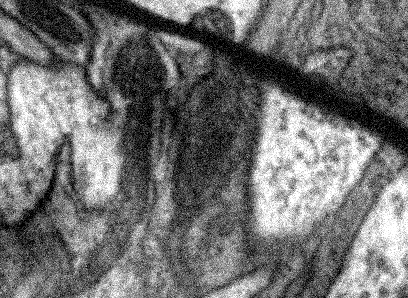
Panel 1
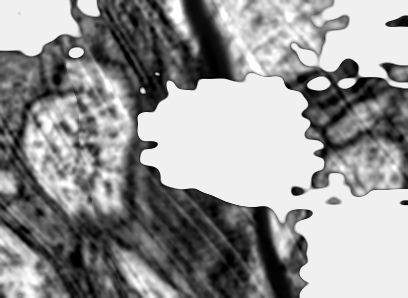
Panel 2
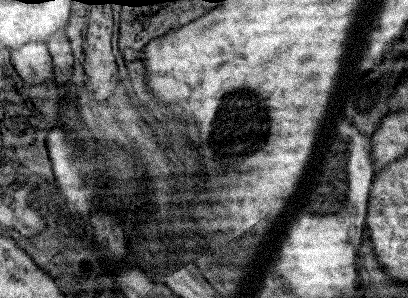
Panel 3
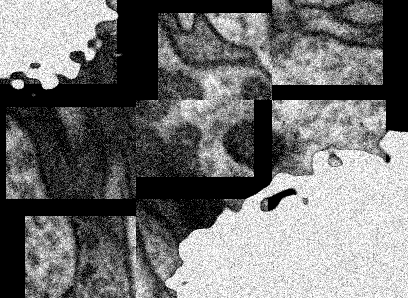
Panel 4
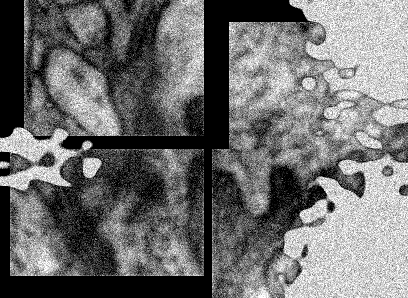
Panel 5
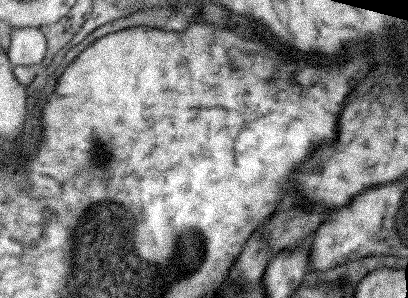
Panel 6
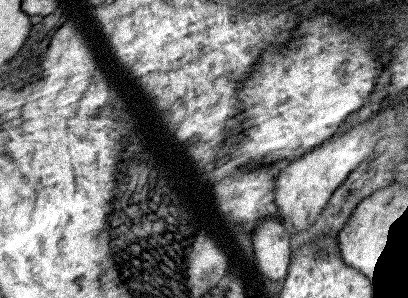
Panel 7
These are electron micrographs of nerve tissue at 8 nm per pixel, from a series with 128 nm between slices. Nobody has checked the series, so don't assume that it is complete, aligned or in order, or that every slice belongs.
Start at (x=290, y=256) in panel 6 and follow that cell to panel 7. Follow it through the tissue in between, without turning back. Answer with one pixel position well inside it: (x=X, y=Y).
(x=273, y=248)

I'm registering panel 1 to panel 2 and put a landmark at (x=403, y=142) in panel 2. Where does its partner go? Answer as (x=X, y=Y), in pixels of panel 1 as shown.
(x=12, y=98)

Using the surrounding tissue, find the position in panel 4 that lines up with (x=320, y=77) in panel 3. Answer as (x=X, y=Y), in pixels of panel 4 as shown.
(x=360, y=135)

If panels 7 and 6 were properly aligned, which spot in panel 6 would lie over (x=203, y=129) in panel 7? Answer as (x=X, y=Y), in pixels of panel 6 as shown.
(x=242, y=175)

